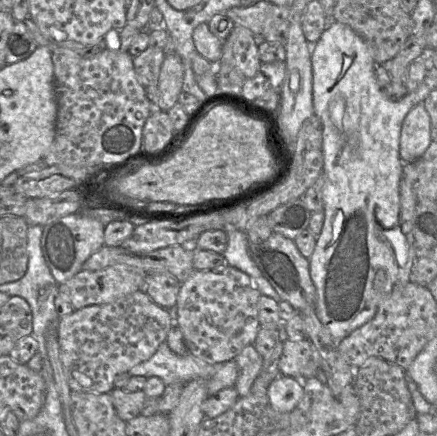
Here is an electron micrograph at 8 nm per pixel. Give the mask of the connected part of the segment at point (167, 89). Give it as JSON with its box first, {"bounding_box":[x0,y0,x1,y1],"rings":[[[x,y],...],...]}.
{"bounding_box":[158,54,184,112],"rings":[[[177,54],[166,55],[158,79],[161,110],[168,112],[177,102],[182,92],[184,69]]]}

